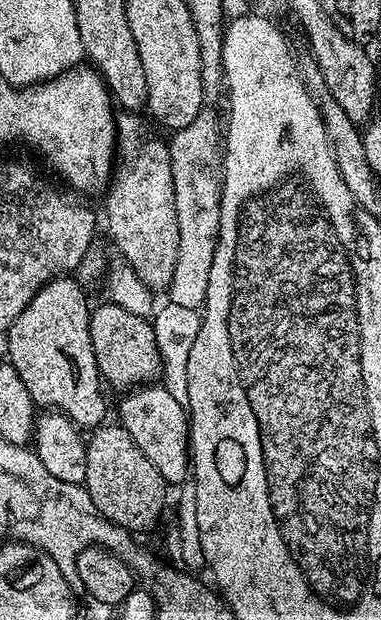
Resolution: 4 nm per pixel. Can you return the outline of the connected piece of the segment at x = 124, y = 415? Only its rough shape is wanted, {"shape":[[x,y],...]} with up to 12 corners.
{"shape":[[164,387],[123,396],[119,426],[165,484],[190,475],[190,416]]}

